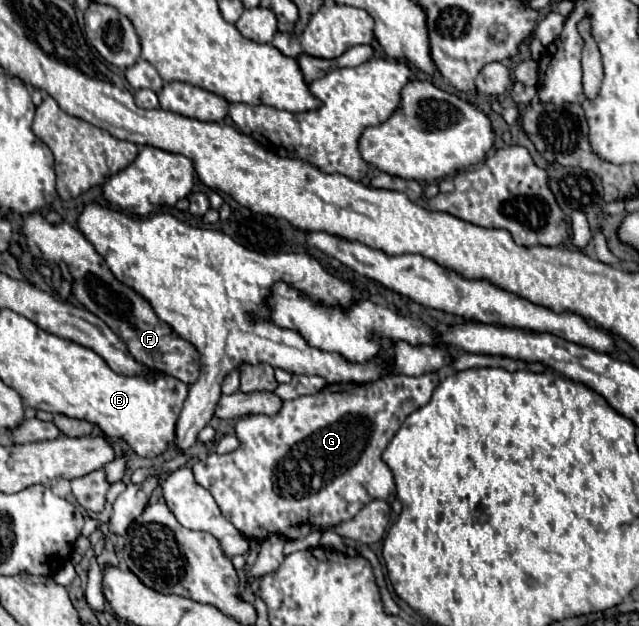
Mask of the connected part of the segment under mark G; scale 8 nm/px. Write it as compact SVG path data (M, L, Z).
M425 373L425 375L419 375L419 377L387 375L387 377L381 377L375 383L365 383L365 385L359 385L359 383L343 383L343 385L341 383L333 383L333 385L327 385L325 389L321 389L315 395L307 395L307 397L297 397L293 401L285 401L275 415L245 415L245 417L239 417L239 421L235 423L235 437L239 439L239 447L233 453L227 453L227 455L211 453L205 461L197 459L197 465L193 461L195 481L199 481L199 485L203 485L205 489L211 491L211 495L215 497L215 501L217 501L217 505L221 509L221 513L225 515L225 519L231 521L249 539L265 539L265 537L269 537L273 533L279 533L279 535L283 535L287 539L303 539L315 529L325 529L329 525L337 525L341 521L349 521L361 511L363 505L371 503L373 499L387 499L395 491L393 473L383 463L381 453L385 451L385 447L389 445L393 435L399 431L399 427L403 425L405 417L409 413L413 413L415 409L423 407L431 399L431 393L437 387L437 383L439 383L439 375L437 373Z

